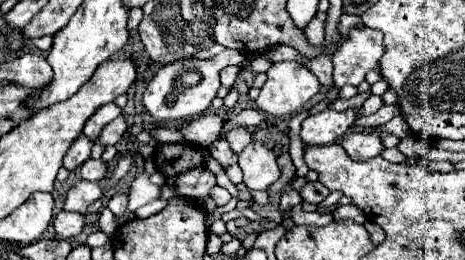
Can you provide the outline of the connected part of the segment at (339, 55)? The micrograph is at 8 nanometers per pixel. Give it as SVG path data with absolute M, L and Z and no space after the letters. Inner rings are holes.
M367 26L351 28L347 32L347 38L331 54L335 86L359 86L365 80L365 74L379 64L383 52L385 46L379 30Z

